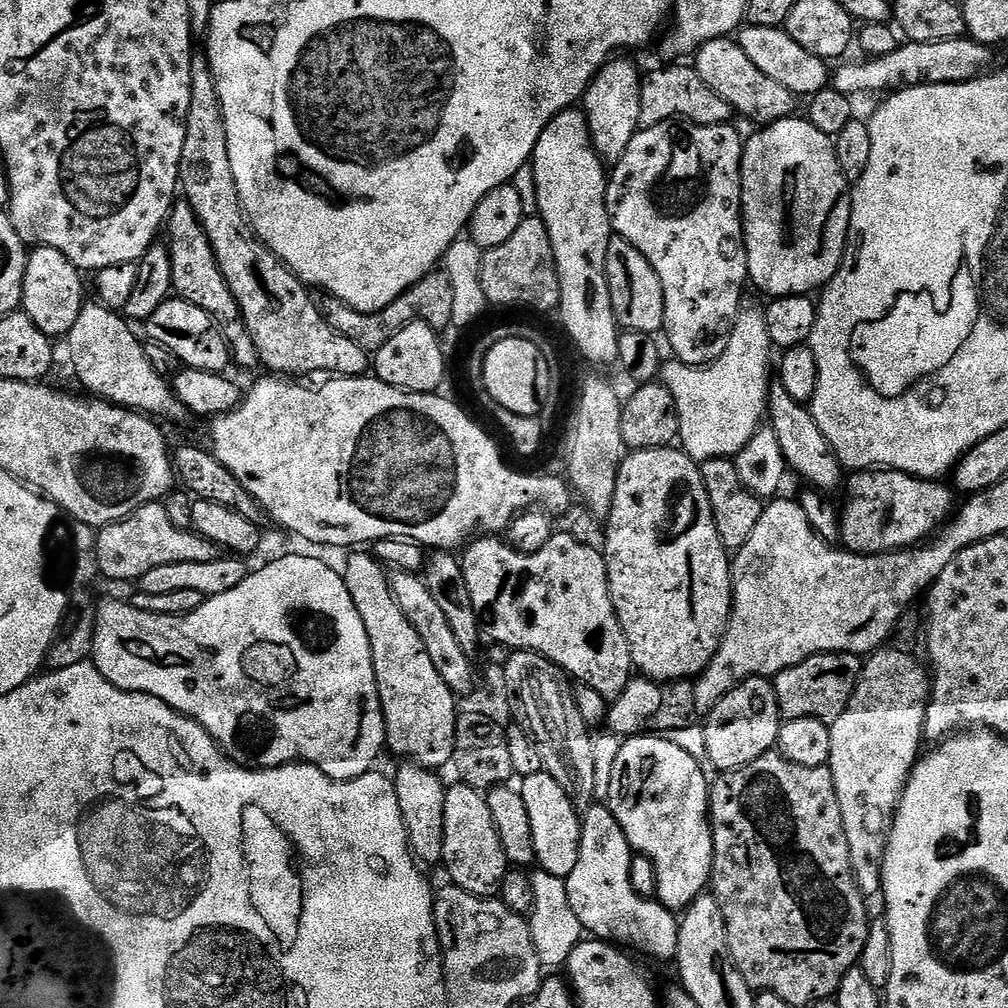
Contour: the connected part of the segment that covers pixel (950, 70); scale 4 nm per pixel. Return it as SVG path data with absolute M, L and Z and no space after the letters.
M971 38L950 42L904 42L894 50L894 54L864 58L861 64L841 63L841 68L831 73L830 84L853 98L864 96L867 92L891 94L918 86L965 84L985 75L993 67L992 52L989 45L979 44Z

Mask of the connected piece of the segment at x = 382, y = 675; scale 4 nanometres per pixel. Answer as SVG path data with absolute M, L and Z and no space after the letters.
M356 550L342 567L344 585L350 590L350 598L354 598L354 610L362 617L362 626L366 626L366 638L370 638L370 654L374 662L374 678L380 695L380 705L384 711L384 734L386 748L396 756L404 756L405 761L417 764L420 768L441 770L448 768L454 754L454 730L458 715L458 697L455 692L442 682L442 674L434 670L434 661L426 654L426 646L422 646L422 638L418 638L418 630L410 626L406 614L402 614L402 606L392 593L392 581L385 565L376 559L368 550Z

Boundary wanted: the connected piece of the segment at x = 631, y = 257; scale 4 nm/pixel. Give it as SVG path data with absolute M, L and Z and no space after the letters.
M613 235L606 250L606 278L610 290L610 302L616 315L616 323L623 331L641 332L656 336L664 327L664 295L662 282L654 274L654 266L630 242Z

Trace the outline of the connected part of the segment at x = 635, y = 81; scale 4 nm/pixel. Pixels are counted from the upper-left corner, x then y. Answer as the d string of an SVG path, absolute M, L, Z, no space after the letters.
M624 58L609 60L604 71L596 73L596 79L582 101L582 111L588 123L594 150L608 166L615 166L620 161L641 129L642 72L636 69L634 61L620 59Z

